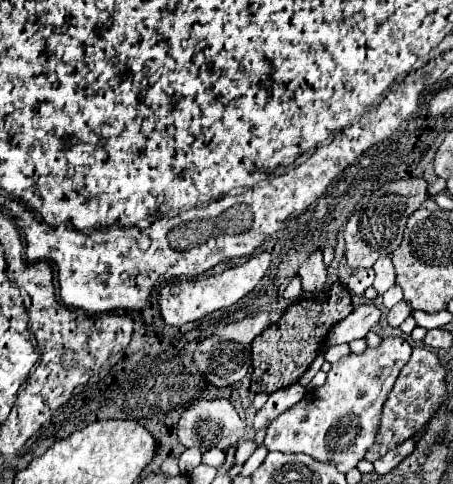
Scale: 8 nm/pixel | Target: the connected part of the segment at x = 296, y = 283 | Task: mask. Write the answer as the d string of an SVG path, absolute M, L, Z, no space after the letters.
M295 274L295 278L293 278L293 280L289 282L289 286L285 288L285 300L295 302L295 300L301 298L301 294L303 294L303 290L301 290L301 278Z

